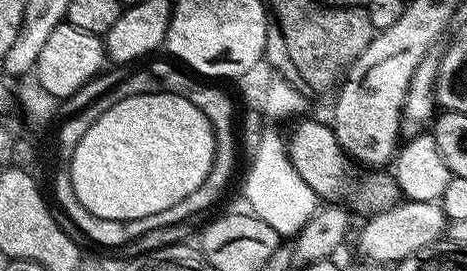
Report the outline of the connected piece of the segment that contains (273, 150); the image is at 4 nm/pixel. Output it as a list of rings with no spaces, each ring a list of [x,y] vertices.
[[[273,128],[266,129],[259,150],[251,157],[251,163],[243,188],[248,209],[283,238],[296,237],[317,212],[319,198],[291,162],[286,137]]]

